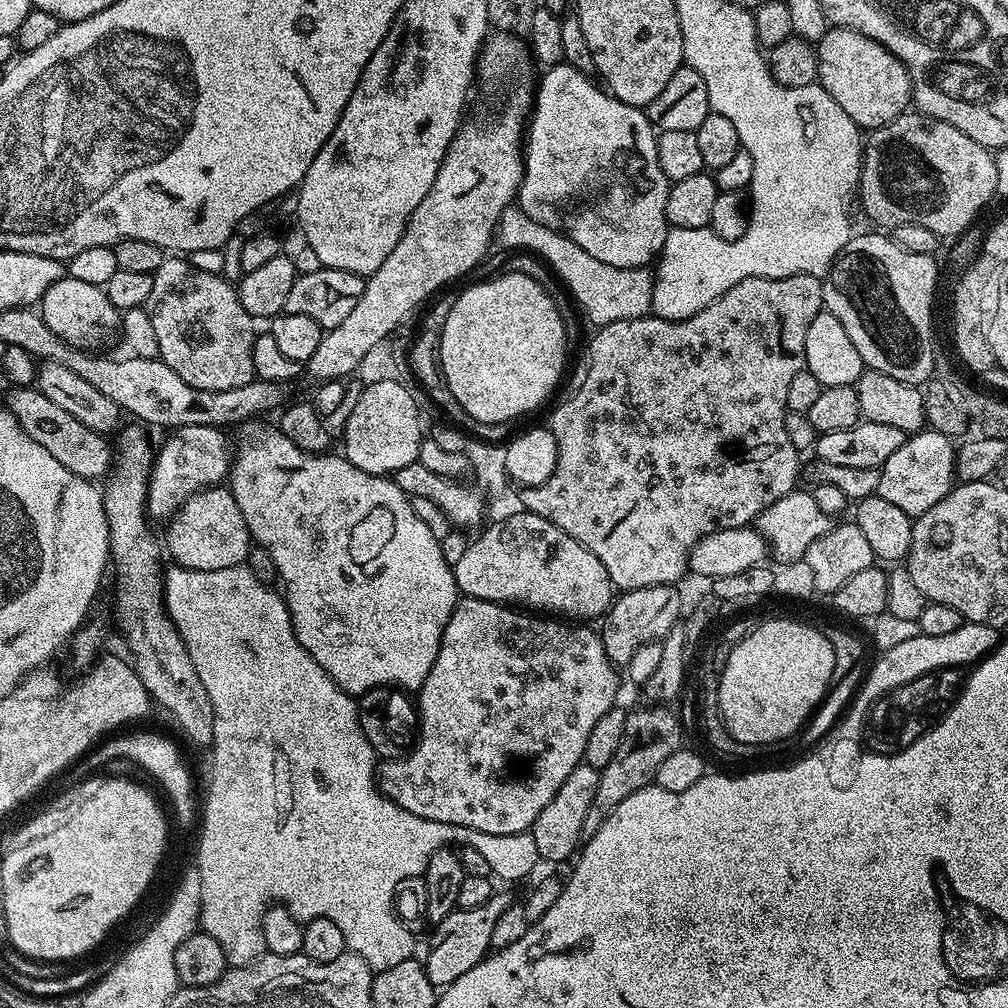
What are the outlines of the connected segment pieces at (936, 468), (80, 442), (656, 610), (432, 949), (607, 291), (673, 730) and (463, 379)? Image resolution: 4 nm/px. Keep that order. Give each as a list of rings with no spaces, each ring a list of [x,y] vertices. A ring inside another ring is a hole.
[[[921,430],[909,435],[904,444],[898,446],[898,450],[894,450],[894,454],[890,454],[890,458],[886,458],[886,462],[879,469],[878,495],[886,498],[886,502],[894,502],[894,506],[906,510],[906,514],[913,518],[921,516],[926,510],[930,510],[930,506],[938,506],[938,502],[942,502],[942,498],[946,498],[946,494],[953,488],[954,481],[957,479],[957,449],[954,444],[952,448],[952,444],[953,441],[949,437],[933,430]]]
[[[12,386],[9,389],[2,400],[3,407],[16,416],[21,430],[30,434],[30,438],[34,438],[34,442],[38,442],[38,446],[44,447],[54,458],[58,458],[58,462],[62,462],[62,466],[66,466],[66,470],[78,474],[83,480],[96,482],[99,481],[99,476],[104,478],[109,475],[114,464],[114,448],[109,441],[108,444],[104,441],[107,439],[101,433],[90,430],[90,426],[82,426],[82,422],[78,422],[78,418],[66,414],[66,410],[61,410],[54,402],[50,402],[50,398],[46,398],[46,394],[42,394],[40,389],[35,386]]]
[[[671,584],[646,586],[621,591],[613,599],[603,621],[602,639],[606,654],[617,666],[627,666],[634,658],[634,650],[646,642],[662,641],[680,620],[680,596]]]
[[[497,891],[482,906],[473,908],[457,907],[456,911],[446,914],[435,925],[432,932],[432,941],[428,944],[428,953],[422,956],[422,963],[430,982],[437,989],[443,990],[454,983],[466,970],[474,970],[478,962],[489,955],[492,948],[492,935],[494,934],[494,922],[506,911],[510,903],[510,897],[506,893]]]
[[[519,206],[508,208],[500,216],[498,225],[498,240],[508,248],[525,248],[536,256],[541,256],[554,271],[560,275],[560,280],[572,291],[572,296],[588,311],[588,316],[593,320],[593,325],[599,326],[618,322],[619,320],[637,320],[640,316],[649,315],[652,311],[652,286],[654,276],[647,267],[619,268],[618,266],[606,266],[606,262],[598,262],[591,254],[586,254],[578,242],[570,237],[555,232],[553,228],[547,228],[545,224],[539,224],[534,218],[530,218]]]
[[[645,706],[637,712],[628,712],[626,718],[626,734],[622,738],[622,746],[618,746],[614,758],[610,758],[608,765],[600,769],[598,791],[594,794],[594,802],[590,802],[590,810],[586,814],[584,836],[598,834],[598,826],[610,818],[625,798],[630,798],[638,790],[649,787],[656,779],[658,766],[674,754],[684,743],[685,729],[673,716],[673,709],[668,706]]]
[[[508,272],[505,276],[498,277],[497,280],[484,280],[481,284],[470,285],[464,293],[456,296],[454,310],[450,310],[450,318],[446,318],[446,326],[442,330],[440,339],[440,369],[443,370],[446,382],[450,386],[450,394],[454,394],[462,410],[466,410],[466,414],[470,414],[470,418],[478,422],[490,422],[491,424],[512,422],[515,421],[515,416],[520,416],[523,412],[534,411],[552,391],[553,393],[557,391],[561,383],[560,375],[564,372],[564,320],[560,317],[560,312],[556,309],[551,294],[534,277],[527,276],[524,272]]]

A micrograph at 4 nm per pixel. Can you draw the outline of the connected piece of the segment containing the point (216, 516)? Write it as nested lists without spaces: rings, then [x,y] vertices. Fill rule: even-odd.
[[[213,486],[194,493],[167,521],[166,528],[166,552],[172,555],[171,563],[195,572],[226,570],[230,566],[244,564],[254,547],[246,518],[242,518],[242,510],[238,510],[232,491],[224,486]]]

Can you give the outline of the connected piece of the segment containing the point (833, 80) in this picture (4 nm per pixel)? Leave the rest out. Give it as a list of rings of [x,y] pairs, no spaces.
[[[829,27],[828,32],[815,45],[818,58],[817,81],[850,114],[861,130],[880,128],[894,118],[903,116],[912,104],[912,83],[902,61],[886,46],[858,34],[858,30]]]

